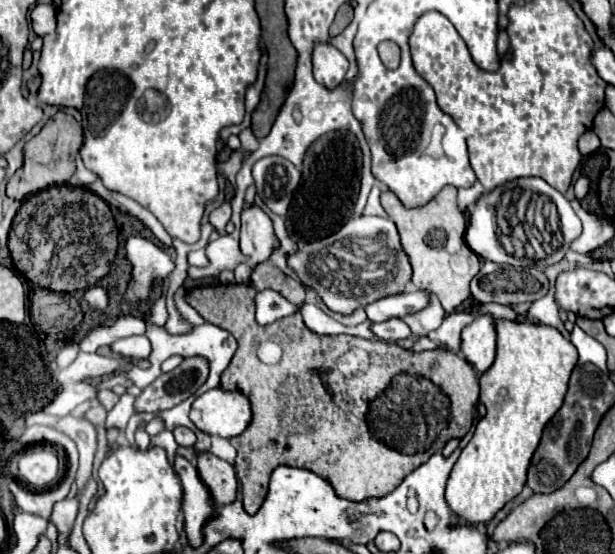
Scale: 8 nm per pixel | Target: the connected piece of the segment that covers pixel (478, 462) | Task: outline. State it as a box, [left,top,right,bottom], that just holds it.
[446,315,578,525]

